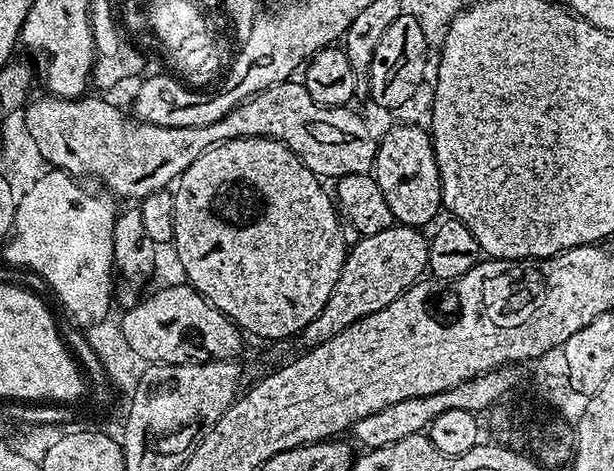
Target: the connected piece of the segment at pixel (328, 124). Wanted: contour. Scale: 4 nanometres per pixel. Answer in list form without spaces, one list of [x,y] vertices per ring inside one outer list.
[[[290,79],[280,81],[254,97],[249,97],[239,107],[227,111],[223,119],[215,123],[207,123],[203,127],[163,127],[152,125],[150,121],[138,123],[128,112],[116,109],[109,101],[101,97],[82,96],[80,99],[63,98],[44,95],[38,101],[30,100],[24,106],[26,127],[28,134],[35,139],[43,159],[48,161],[52,168],[71,177],[86,179],[94,177],[98,186],[104,187],[114,198],[136,197],[142,199],[153,192],[168,190],[177,178],[199,159],[211,147],[236,137],[270,137],[279,143],[288,145],[289,149],[312,172],[322,179],[336,179],[343,175],[367,173],[373,168],[373,161],[377,158],[378,138],[373,137],[369,125],[357,113],[352,113],[352,108],[339,105],[320,105],[311,99],[307,87],[300,80]]]

